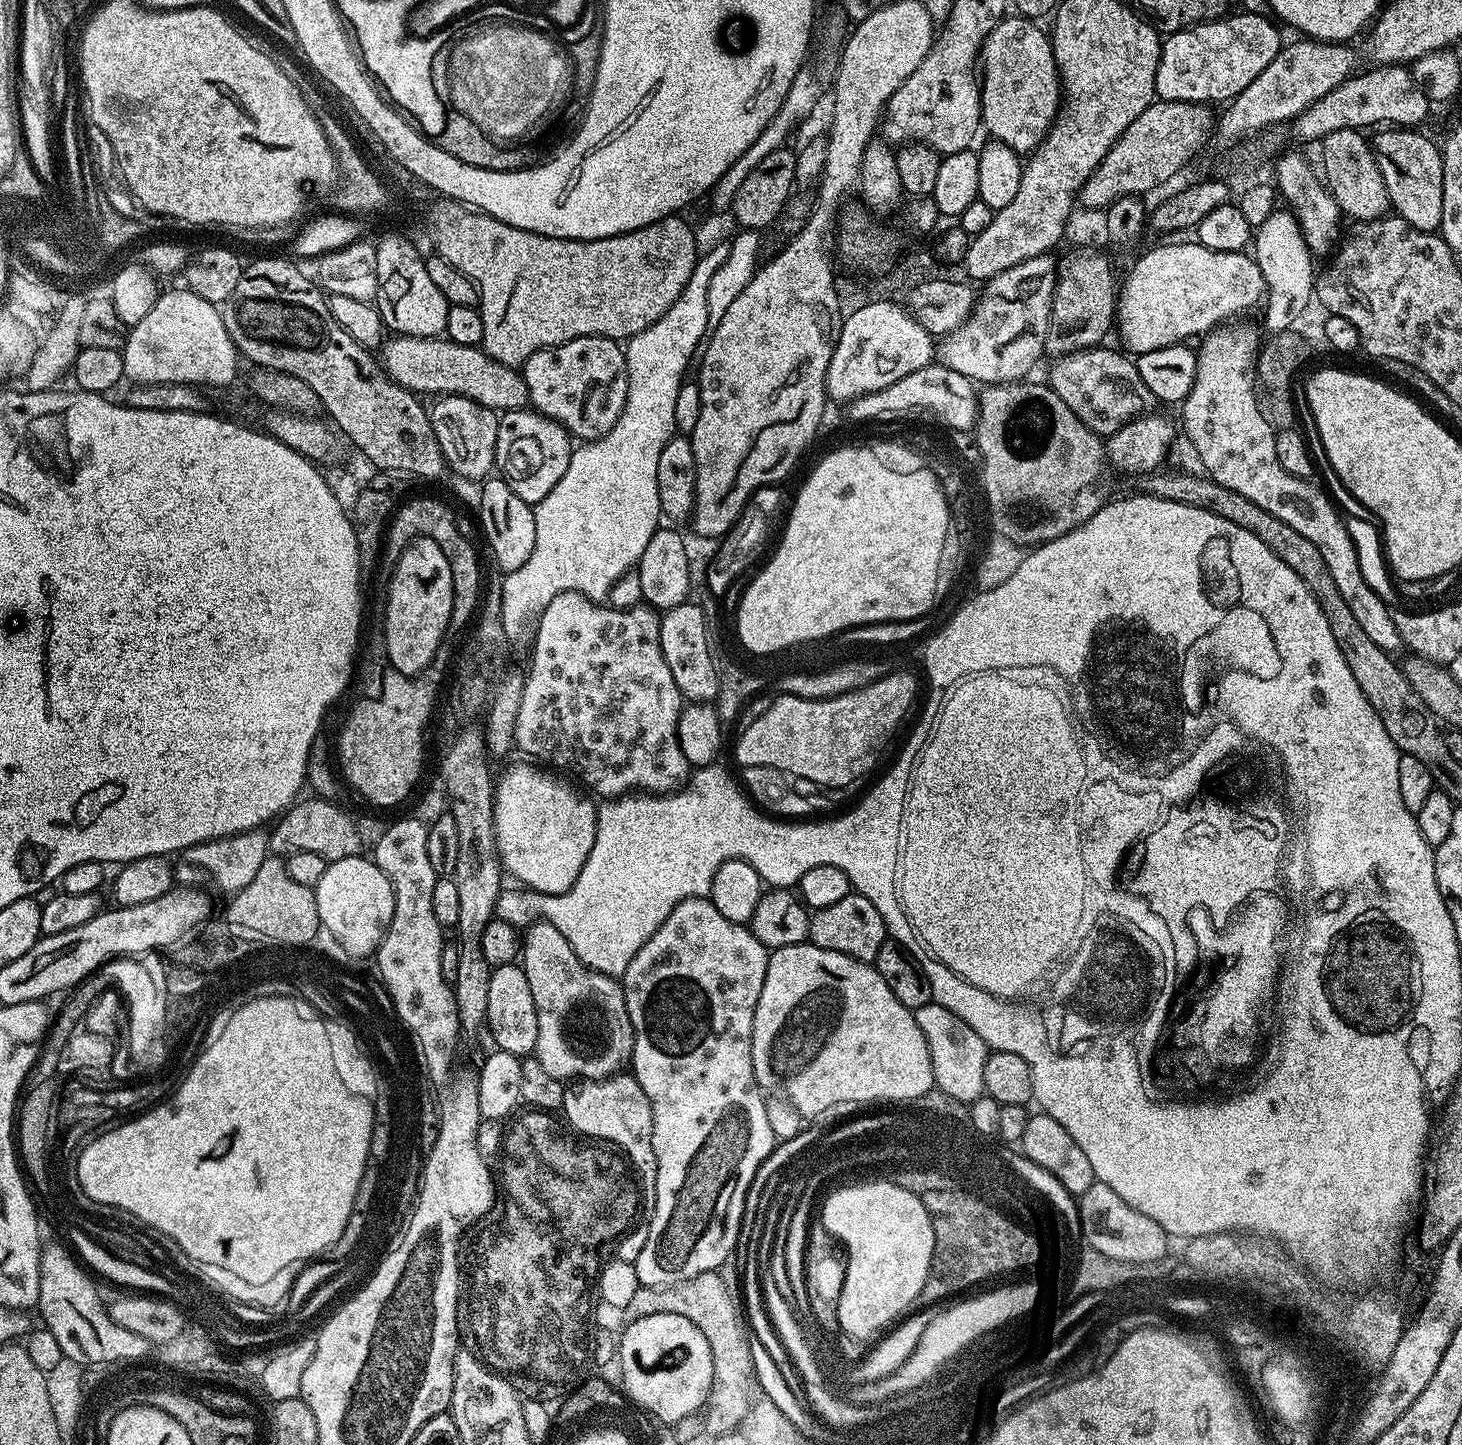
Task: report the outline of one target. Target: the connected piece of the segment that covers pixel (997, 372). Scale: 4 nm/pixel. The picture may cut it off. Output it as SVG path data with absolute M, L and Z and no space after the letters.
M1055 255L1035 256L1002 274L992 276L978 292L978 299L972 305L972 312L964 324L949 332L938 344L938 360L950 370L958 370L967 380L980 386L994 384L1014 384L1025 379L1024 376L1045 355L1044 339L1048 333L1048 319L1052 313L1052 295L1056 289Z

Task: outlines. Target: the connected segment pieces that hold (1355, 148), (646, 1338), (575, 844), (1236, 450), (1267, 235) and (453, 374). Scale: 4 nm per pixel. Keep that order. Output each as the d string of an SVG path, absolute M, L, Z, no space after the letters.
M1347 128L1334 130L1322 142L1324 148L1324 172L1322 180L1332 193L1341 213L1345 217L1353 216L1356 222L1379 220L1381 216L1389 215L1390 205L1386 182L1382 178L1382 170L1376 161L1376 153L1363 131Z
M658 1313L638 1318L623 1329L620 1336L620 1372L624 1375L623 1391L638 1406L648 1404L649 1410L664 1420L680 1415L694 1415L708 1403L712 1389L714 1362L710 1342L690 1319L680 1314Z
M524 762L528 764L512 764L505 770L494 784L493 798L493 834L496 836L496 853L499 856L499 861L503 871L509 876L512 875L513 881L519 882L525 889L533 892L542 892L546 896L561 896L566 890L570 890L570 886L574 886L574 882L578 878L578 874L582 870L582 866L586 866L586 858L590 858L590 850L594 846L594 838L596 837L596 810L597 805L591 804L587 800L587 795L579 796L570 785L559 775L553 774L547 767L541 766L536 762Z
M1225 322L1212 329L1199 341L1200 348L1196 352L1196 373L1192 389L1182 402L1184 408L1184 432L1200 459L1200 464L1208 479L1226 486L1226 490L1238 490L1245 498L1250 498L1254 506L1262 506L1262 510L1270 510L1274 518L1282 518L1286 526L1298 530L1302 538L1310 538L1314 546L1318 546L1318 554L1326 561L1330 569L1330 578L1334 578L1334 586L1346 598L1346 606L1350 606L1354 618L1361 624L1363 632L1372 639L1374 646L1383 652L1396 654L1401 651L1402 641L1398 634L1398 626L1394 626L1393 609L1384 603L1382 598L1362 578L1362 570L1358 566L1358 554L1354 542L1348 533L1345 517L1338 511L1337 505L1330 499L1323 487L1308 484L1303 476L1295 476L1282 470L1282 462L1278 462L1276 453L1276 433L1260 409L1260 397L1256 382L1256 360L1260 357L1262 335L1252 324L1236 324L1240 322Z
M1277 210L1259 228L1252 239L1252 254L1263 274L1266 289L1266 318L1268 332L1289 331L1290 326L1315 293L1315 257L1305 242L1296 216L1290 210Z
M397 335L387 341L383 352L384 371L409 392L440 392L436 394L465 396L491 408L497 414L519 412L529 407L523 375L517 369L508 368L502 362L487 356L483 347L462 346L447 338Z

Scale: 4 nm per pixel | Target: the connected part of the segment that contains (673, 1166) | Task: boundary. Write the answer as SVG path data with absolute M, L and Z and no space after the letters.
M691 896L682 902L678 902L674 906L674 910L670 910L670 918L666 918L666 922L662 922L662 926L658 926L658 930L654 930L654 934L642 946L642 950L638 950L638 954L634 954L634 958L630 958L630 966L626 966L622 977L622 987L624 990L624 997L626 998L626 1010L630 1014L630 1022L634 1030L634 1046L632 1047L632 1058L630 1061L631 1075L636 1077L636 1081L642 1086L642 1090L646 1090L646 1098L650 1098L650 1106L654 1114L654 1154L657 1155L658 1170L657 1170L657 1186L656 1186L656 1203L651 1205L650 1212L652 1212L652 1220L647 1221L649 1233L646 1239L646 1246L643 1247L642 1252L635 1260L636 1273L640 1279L641 1285L652 1288L660 1288L670 1286L672 1283L685 1281L688 1278L694 1278L695 1275L705 1274L705 1272L714 1272L723 1269L723 1264L727 1262L728 1255L732 1251L737 1251L737 1240L741 1224L743 1222L744 1203L747 1200L748 1188L751 1186L752 1179L755 1177L757 1171L765 1167L768 1155L772 1152L772 1147L777 1147L778 1137L776 1132L772 1129L772 1120L768 1117L768 1108L764 1105L764 1096L760 1093L762 1088L761 1081L756 1079L754 1074L754 1062L752 1061L752 1031L754 1030L754 1010L758 1006L758 998L762 994L762 982L766 982L766 966L768 965L769 949L764 947L762 942L758 942L758 938L752 933L751 927L735 924L730 922L730 918L725 918L724 915L718 914L718 910L714 907L711 899L703 896Z

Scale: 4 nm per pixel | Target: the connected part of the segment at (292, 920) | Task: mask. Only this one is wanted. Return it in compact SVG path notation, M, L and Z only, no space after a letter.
M269 854L262 862L262 866L258 866L254 878L250 878L250 882L246 882L246 886L242 886L242 890L229 900L232 901L228 904L226 919L233 927L242 926L241 929L245 931L260 931L273 936L273 939L289 942L308 941L310 936L321 935L322 925L315 891L294 882L279 855Z

